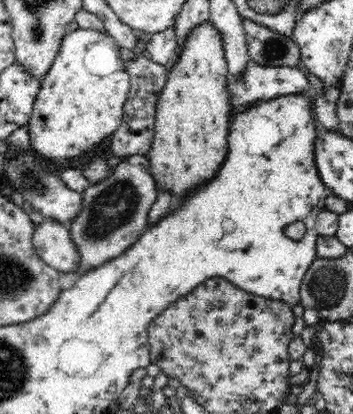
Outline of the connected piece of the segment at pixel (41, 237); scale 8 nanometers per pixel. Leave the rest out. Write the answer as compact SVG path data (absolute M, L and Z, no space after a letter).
M45 219L43 223L35 224L31 240L41 260L59 273L70 272L78 263L78 254L66 224Z

